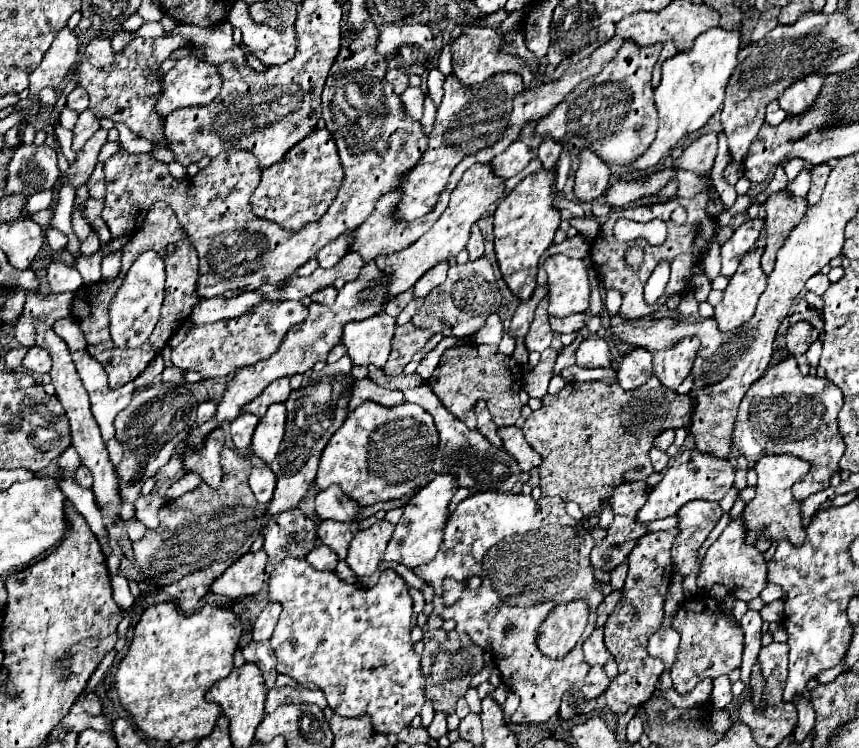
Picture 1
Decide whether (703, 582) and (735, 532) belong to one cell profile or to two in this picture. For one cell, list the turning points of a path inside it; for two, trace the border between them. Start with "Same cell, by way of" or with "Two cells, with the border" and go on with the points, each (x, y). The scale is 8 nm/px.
Same cell, by way of (724, 562), (738, 543)

